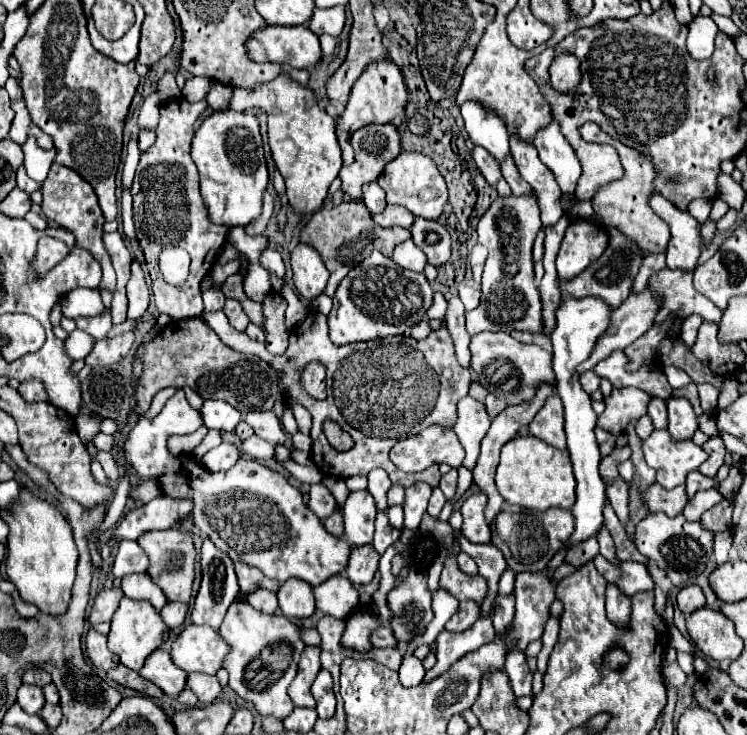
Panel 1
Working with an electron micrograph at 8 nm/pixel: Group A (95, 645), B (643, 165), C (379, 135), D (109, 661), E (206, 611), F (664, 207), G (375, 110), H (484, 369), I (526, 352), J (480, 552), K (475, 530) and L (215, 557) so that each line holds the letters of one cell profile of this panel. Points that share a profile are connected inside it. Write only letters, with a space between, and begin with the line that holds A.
A D
B
C
E L
F
G
H I
J
K

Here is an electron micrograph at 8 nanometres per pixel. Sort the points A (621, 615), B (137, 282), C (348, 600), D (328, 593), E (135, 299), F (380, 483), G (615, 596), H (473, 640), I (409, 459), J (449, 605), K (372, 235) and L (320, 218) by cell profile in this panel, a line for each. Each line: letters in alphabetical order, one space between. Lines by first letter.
A G
B E
C D
F
H
I
J
K L

